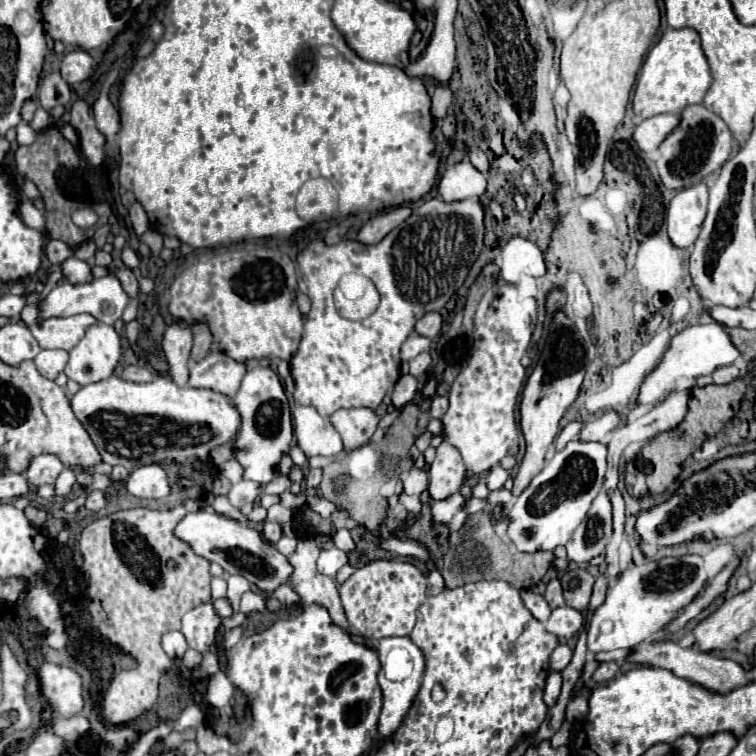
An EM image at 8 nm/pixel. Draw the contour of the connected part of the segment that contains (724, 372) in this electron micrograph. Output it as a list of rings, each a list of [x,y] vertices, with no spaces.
[[[724,366],[724,368],[714,370],[714,374],[698,378],[696,384],[698,386],[706,386],[706,384],[728,384],[728,382],[736,380],[738,376],[740,376],[740,370],[736,366]]]

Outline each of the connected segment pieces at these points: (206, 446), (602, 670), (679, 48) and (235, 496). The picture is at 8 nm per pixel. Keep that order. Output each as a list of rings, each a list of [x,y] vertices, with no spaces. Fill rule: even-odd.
[[[110,376],[102,382],[82,386],[80,392],[76,392],[72,396],[70,402],[72,402],[76,418],[84,424],[84,428],[88,430],[90,438],[94,440],[98,452],[102,454],[102,460],[112,466],[122,464],[130,472],[138,466],[152,464],[152,462],[156,462],[156,464],[162,464],[168,460],[182,462],[188,458],[206,460],[212,448],[232,442],[242,424],[240,412],[232,406],[228,396],[214,392],[214,390],[204,390],[204,388],[190,388],[190,386],[180,388],[170,376],[156,376],[154,382],[148,382],[148,384],[134,384],[134,382],[126,382],[118,376]],[[158,420],[168,424],[170,430],[158,430],[158,436],[156,436]]]
[[[602,662],[600,668],[598,668],[598,670],[594,672],[594,676],[592,676],[592,682],[594,682],[594,684],[608,682],[608,680],[612,680],[612,678],[618,674],[618,670],[620,670],[620,666],[618,666],[616,662]]]
[[[668,28],[660,42],[648,52],[636,82],[634,114],[638,118],[650,118],[654,114],[680,114],[688,104],[700,104],[712,84],[710,66],[700,48],[700,36],[694,28]]]
[[[240,480],[238,484],[234,484],[228,492],[228,500],[232,502],[232,506],[240,508],[242,504],[250,504],[254,502],[264,490],[264,484],[260,482],[252,482],[252,480]]]

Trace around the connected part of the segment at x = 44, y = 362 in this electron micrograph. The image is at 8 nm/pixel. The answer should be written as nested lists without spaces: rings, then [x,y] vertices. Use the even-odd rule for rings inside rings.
[[[42,350],[34,358],[34,364],[40,370],[40,374],[44,378],[50,378],[50,380],[56,380],[56,376],[64,370],[66,362],[68,362],[68,352],[66,350]]]

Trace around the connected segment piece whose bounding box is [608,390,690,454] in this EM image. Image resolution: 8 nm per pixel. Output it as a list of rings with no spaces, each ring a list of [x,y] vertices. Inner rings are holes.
[[[680,390],[680,392],[670,394],[662,404],[644,412],[634,422],[626,422],[620,428],[616,428],[608,448],[612,448],[612,446],[620,448],[620,454],[622,454],[622,450],[628,444],[644,442],[660,432],[676,428],[682,422],[682,418],[686,416],[688,400],[690,400],[690,390]]]

